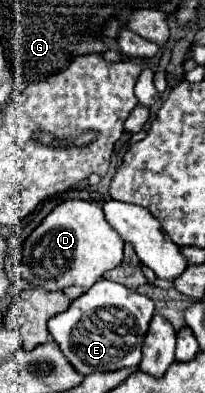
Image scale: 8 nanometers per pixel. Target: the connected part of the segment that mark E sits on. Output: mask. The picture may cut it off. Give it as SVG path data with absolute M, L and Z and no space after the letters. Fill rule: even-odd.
M98 280L88 292L76 298L68 310L48 320L48 332L60 346L72 368L86 376L92 372L110 372L126 366L138 366L142 344L154 316L154 302L110 280Z

